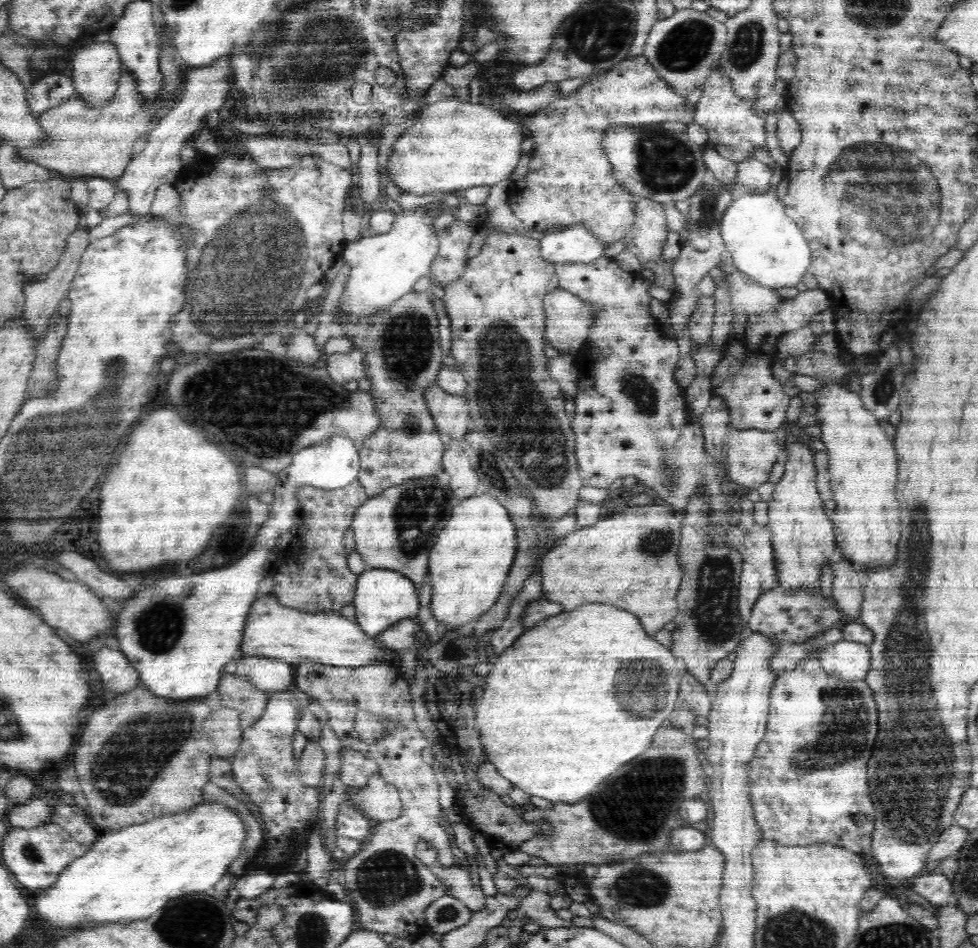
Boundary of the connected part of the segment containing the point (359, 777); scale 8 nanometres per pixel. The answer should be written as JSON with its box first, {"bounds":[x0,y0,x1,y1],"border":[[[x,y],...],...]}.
{"bounds":[338,747,379,788],"border":[[[344,747],[339,752],[339,757],[341,763],[338,776],[341,778],[342,784],[348,788],[363,787],[371,776],[379,772],[379,767],[373,758],[352,750],[350,747]]]}

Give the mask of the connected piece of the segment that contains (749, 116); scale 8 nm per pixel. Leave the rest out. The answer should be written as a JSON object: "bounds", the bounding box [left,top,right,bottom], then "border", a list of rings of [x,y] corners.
{"bounds":[694,71,766,162],"border":[[[716,71],[715,75],[708,77],[701,86],[702,94],[695,104],[694,123],[702,126],[706,130],[708,142],[706,148],[718,151],[724,158],[732,162],[742,162],[756,158],[756,150],[766,143],[766,117],[758,116],[752,110],[756,97],[749,99],[736,97],[736,91],[732,87],[731,79],[724,72]]]}

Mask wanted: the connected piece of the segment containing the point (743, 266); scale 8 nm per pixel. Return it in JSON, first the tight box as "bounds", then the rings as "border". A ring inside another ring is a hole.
{"bounds":[720,162,812,288],"border":[[[776,162],[772,170],[767,191],[758,194],[743,193],[736,195],[734,200],[724,211],[720,221],[720,234],[722,235],[726,250],[726,258],[732,262],[734,268],[748,275],[753,281],[770,288],[782,286],[801,286],[801,280],[812,263],[812,251],[804,238],[801,228],[785,213],[785,203],[776,193],[777,186],[783,178],[784,169]]]}

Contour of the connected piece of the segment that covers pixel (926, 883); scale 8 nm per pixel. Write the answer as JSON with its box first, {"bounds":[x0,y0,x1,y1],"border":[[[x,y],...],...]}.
{"bounds":[911,871,956,907],"border":[[[940,871],[926,872],[916,876],[911,889],[936,907],[944,906],[949,902],[956,902],[952,881]]]}

